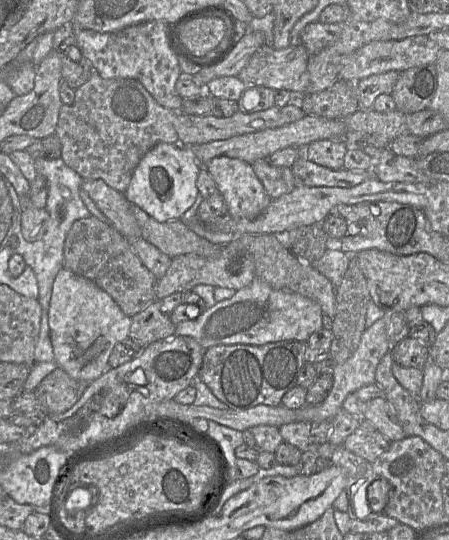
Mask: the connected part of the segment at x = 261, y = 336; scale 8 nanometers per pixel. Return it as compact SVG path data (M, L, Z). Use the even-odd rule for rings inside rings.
M255 277L248 286L237 290L231 298L216 302L214 306L205 309L198 318L177 324L175 334L192 337L206 350L214 345L264 345L286 340L306 342L311 334L321 328L323 328L322 310L317 302L295 292L275 289Z

